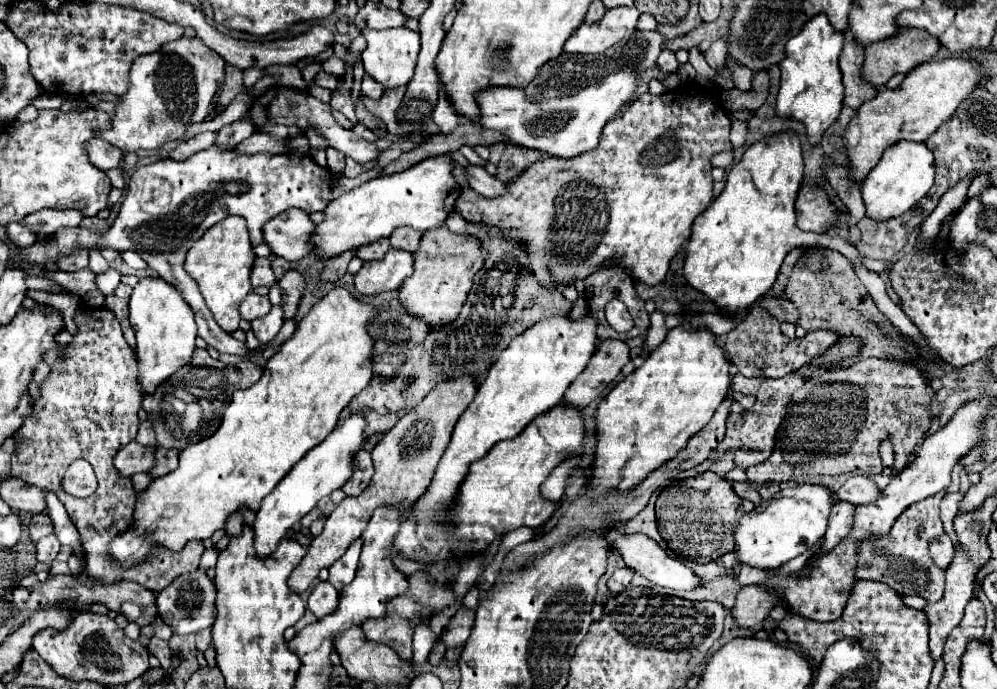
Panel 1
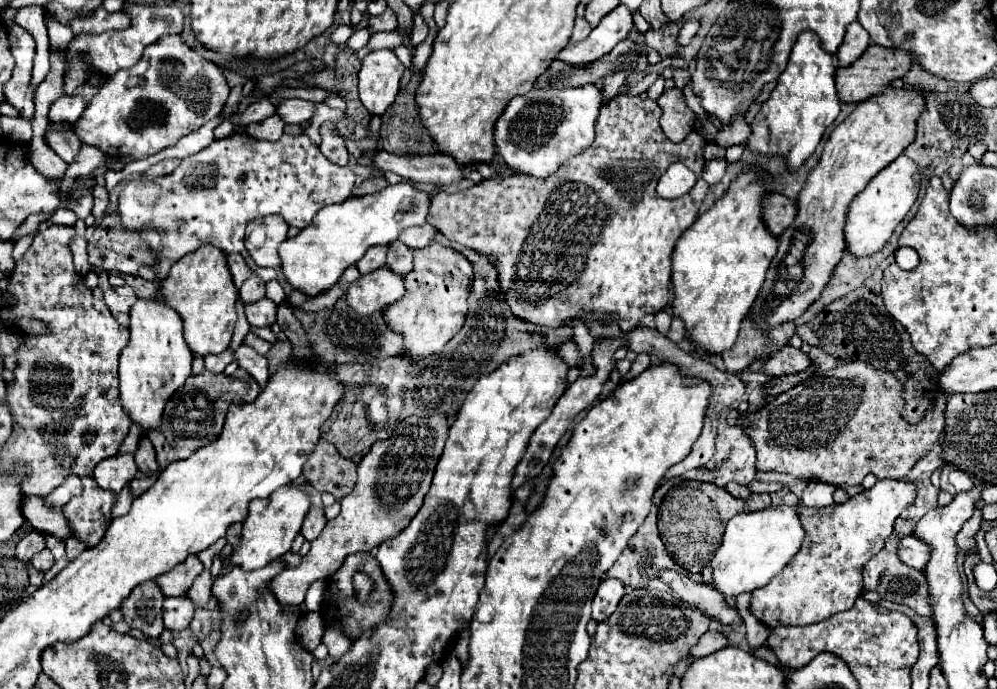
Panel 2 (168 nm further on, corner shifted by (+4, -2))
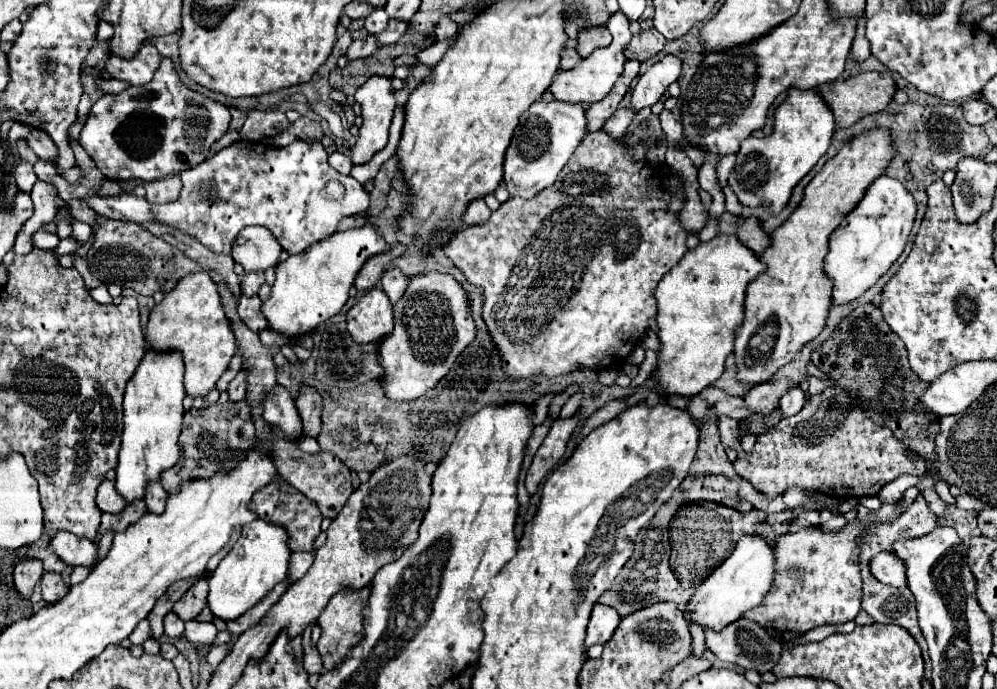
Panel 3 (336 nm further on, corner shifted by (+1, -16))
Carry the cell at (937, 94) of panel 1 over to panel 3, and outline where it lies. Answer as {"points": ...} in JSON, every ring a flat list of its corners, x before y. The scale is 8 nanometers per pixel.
{"points":[[878,126,852,138,812,178,792,216,772,232,772,244,760,256,766,272,750,282,744,324,738,328,734,346,738,380,746,384,768,382,780,366,788,364,806,342,822,332,832,306,834,286,824,270,830,234,862,200,866,188,886,174,892,160,894,136,888,128]]}

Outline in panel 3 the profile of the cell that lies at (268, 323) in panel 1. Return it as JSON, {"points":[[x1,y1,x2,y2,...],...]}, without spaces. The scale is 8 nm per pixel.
{"points":[[242,294,240,304,238,304,238,316,240,316,240,320,242,320,252,332,256,332,256,334,268,328,268,322,266,322,266,318,264,318,264,314,262,314,262,300,260,300,258,296,246,298,246,296]]}

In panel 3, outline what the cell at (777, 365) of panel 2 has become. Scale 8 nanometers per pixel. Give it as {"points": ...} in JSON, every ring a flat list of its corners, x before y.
{"points":[[800,386,790,388,790,390,782,396,782,400,780,400,782,416,786,418,786,416,792,416,792,414,800,412,802,406,804,406,804,400,806,400,806,392,804,392]]}

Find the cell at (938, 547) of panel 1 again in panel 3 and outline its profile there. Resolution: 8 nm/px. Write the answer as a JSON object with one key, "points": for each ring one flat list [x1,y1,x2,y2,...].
{"points":[[880,552,872,558,874,576,890,586,906,586,906,564,894,552]]}

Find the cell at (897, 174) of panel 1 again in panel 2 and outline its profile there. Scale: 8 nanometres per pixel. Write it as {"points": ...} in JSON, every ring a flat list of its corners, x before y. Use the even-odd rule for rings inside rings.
{"points":[[905,156,895,158,885,170,881,170,863,192,859,192,851,206,847,208,847,220,845,220,845,246,853,258,873,256,879,252,887,240,891,238,897,224,905,218,909,208,915,204,919,194,919,168,915,162,911,162],[865,204,865,206,861,206]]}

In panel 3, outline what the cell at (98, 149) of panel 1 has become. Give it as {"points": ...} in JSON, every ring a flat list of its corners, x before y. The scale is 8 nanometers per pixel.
{"points":[[32,130,26,140,38,158,52,162,52,164,58,160,58,146,54,144,54,140,50,140,50,136,46,136,46,132]]}

